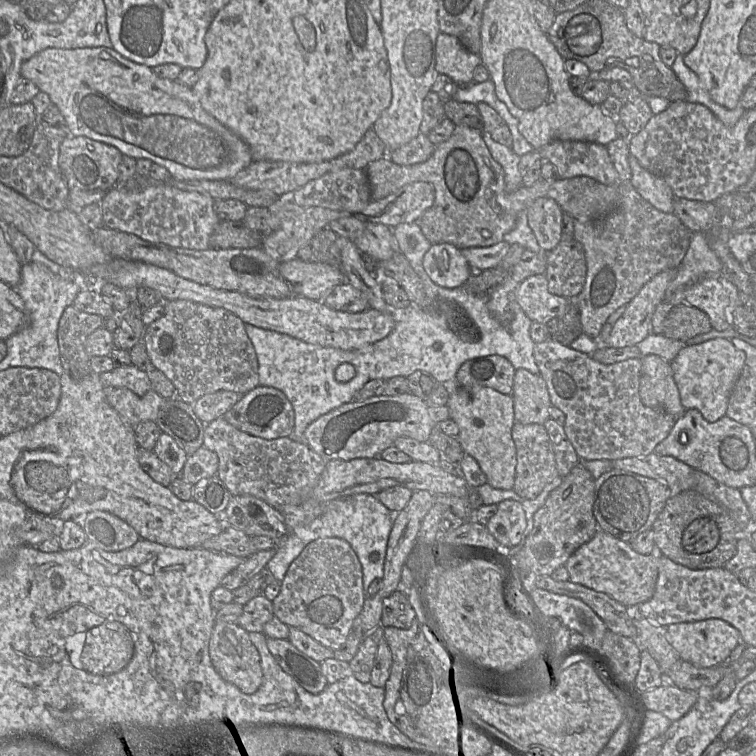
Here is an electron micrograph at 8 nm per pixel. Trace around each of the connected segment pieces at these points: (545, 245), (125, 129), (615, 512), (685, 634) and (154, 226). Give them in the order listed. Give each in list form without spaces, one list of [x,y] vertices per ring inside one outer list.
[[[538,198],[527,208],[528,225],[544,253],[551,252],[562,240],[563,214],[549,198]]]
[[[83,47],[83,48],[47,48],[23,62],[21,76],[34,82],[38,88],[47,93],[66,120],[66,129],[70,136],[86,136],[119,149],[123,155],[135,158],[147,158],[165,167],[171,176],[178,180],[219,180],[228,181],[237,173],[248,167],[252,162],[252,155],[248,145],[234,132],[222,125],[213,116],[207,113],[200,104],[198,97],[191,88],[175,80],[158,77],[153,69],[147,65],[129,60],[117,52],[113,47]]]
[[[612,469],[595,480],[593,513],[598,530],[629,543],[640,533],[652,528],[673,493],[674,491],[658,480],[621,469]]]
[[[705,619],[696,622],[682,622],[667,627],[667,640],[681,660],[695,667],[710,668],[723,664],[734,648],[741,643],[737,629],[721,619]]]
[[[161,184],[142,191],[109,189],[100,206],[103,226],[134,234],[146,241],[194,250],[211,248],[209,239],[220,219],[214,210],[215,200],[196,191],[186,191]]]

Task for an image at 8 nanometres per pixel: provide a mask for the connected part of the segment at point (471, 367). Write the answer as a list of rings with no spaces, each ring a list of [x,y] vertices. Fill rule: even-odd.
[[[502,356],[474,358],[461,365],[455,376],[455,386],[487,387],[511,395],[515,371],[512,364]]]

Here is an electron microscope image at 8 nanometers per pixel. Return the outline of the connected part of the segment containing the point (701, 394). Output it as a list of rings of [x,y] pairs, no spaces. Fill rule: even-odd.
[[[714,338],[705,342],[687,345],[682,348],[675,359],[670,363],[675,382],[678,386],[683,407],[698,410],[708,422],[716,422],[726,415],[730,394],[737,382],[745,363],[746,355],[737,349],[731,339]]]

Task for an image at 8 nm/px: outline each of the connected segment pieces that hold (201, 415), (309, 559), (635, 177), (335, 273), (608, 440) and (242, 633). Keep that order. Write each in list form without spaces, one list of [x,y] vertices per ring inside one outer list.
[[[226,390],[205,394],[192,404],[193,410],[196,416],[207,425],[213,420],[223,417],[243,395]]]
[[[321,538],[310,542],[292,561],[281,582],[280,593],[272,602],[274,615],[280,621],[301,630],[334,651],[345,643],[364,601],[362,566],[350,544],[340,538]]]
[[[629,155],[628,162],[631,169],[629,182],[638,194],[656,209],[665,213],[673,212],[675,197],[669,185],[644,169],[635,157]]]
[[[298,257],[280,263],[279,272],[294,286],[294,295],[316,301],[323,301],[336,286],[346,281],[341,268],[321,262],[306,262]]]
[[[552,339],[535,344],[533,355],[539,375],[546,383],[552,406],[565,414],[566,436],[581,460],[618,460],[646,456],[654,452],[655,447],[670,434],[678,419],[642,403],[639,393],[641,358],[602,364],[591,355],[563,346]]]
[[[216,621],[209,642],[209,655],[220,676],[245,694],[255,693],[262,684],[261,658],[249,633],[237,623]]]

